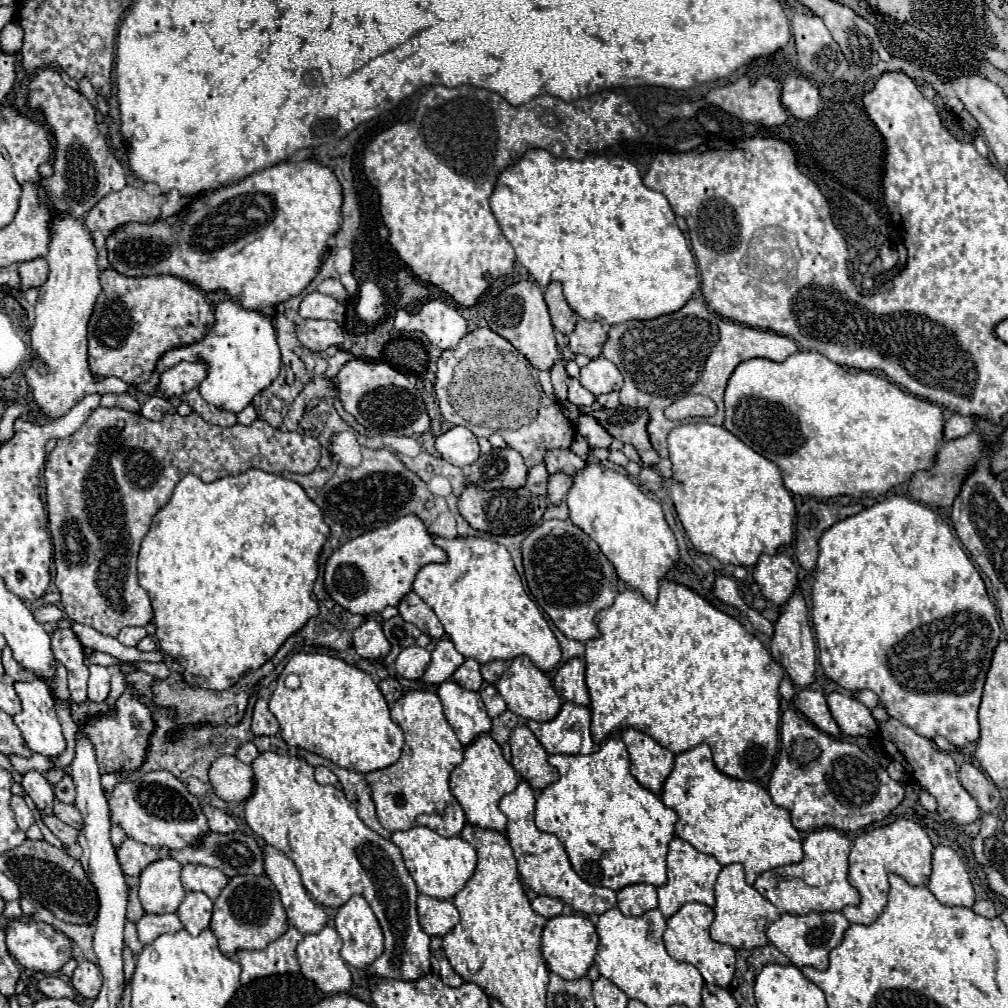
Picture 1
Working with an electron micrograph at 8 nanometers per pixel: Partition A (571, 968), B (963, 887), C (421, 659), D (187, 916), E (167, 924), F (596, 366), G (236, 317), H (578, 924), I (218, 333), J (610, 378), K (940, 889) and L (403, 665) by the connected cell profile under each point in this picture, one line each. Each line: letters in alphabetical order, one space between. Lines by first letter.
A H
B K
C L
D
E
F J
G I

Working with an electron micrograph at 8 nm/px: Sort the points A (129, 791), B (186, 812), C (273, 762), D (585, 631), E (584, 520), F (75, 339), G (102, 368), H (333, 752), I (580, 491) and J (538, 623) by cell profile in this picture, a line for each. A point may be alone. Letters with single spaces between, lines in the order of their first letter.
A B
C
D
E I
F
G
H
J

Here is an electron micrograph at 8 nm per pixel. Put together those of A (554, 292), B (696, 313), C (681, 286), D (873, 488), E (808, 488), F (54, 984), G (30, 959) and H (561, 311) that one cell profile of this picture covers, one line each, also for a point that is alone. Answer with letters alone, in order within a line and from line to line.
A H
B
C
D E
F
G

